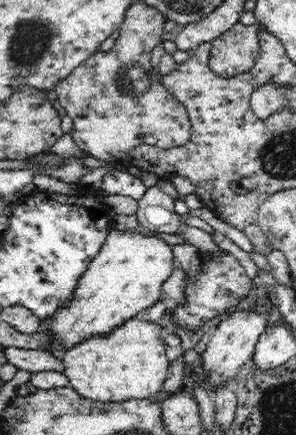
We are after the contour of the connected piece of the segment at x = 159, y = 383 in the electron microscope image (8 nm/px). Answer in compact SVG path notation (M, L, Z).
M144 315L128 318L119 326L103 335L90 335L82 339L62 353L61 360L64 363L66 377L72 386L82 397L101 402L121 402L126 400L146 400L154 397L158 391L162 391L164 381L170 376L169 367L171 361L166 356L166 344L160 335L162 327L158 322L152 322Z

